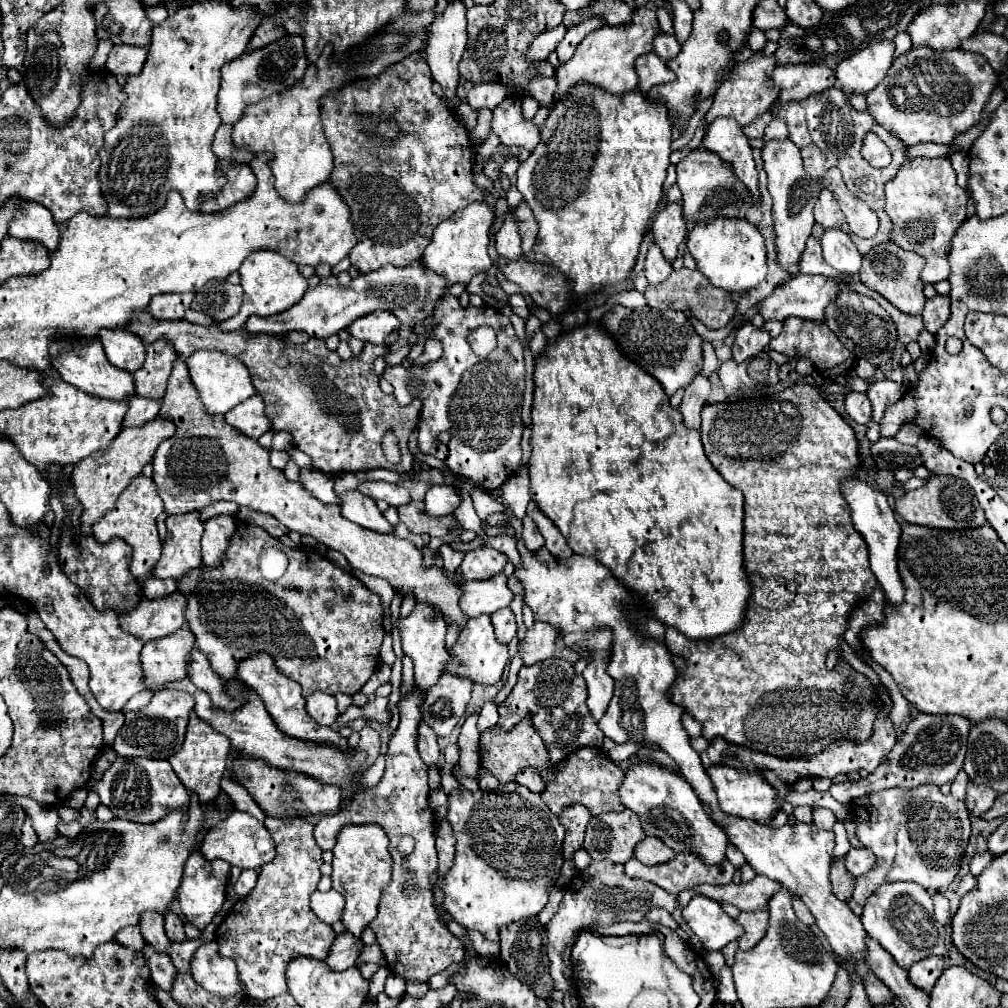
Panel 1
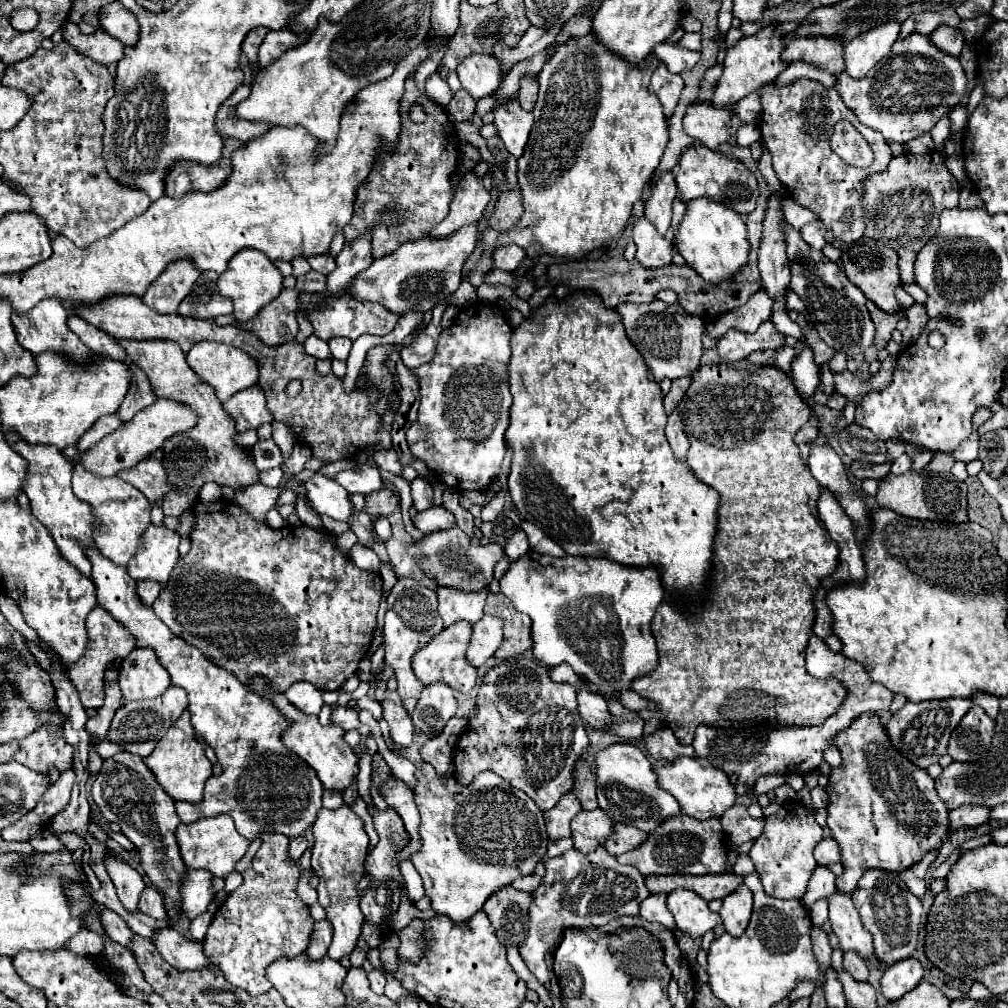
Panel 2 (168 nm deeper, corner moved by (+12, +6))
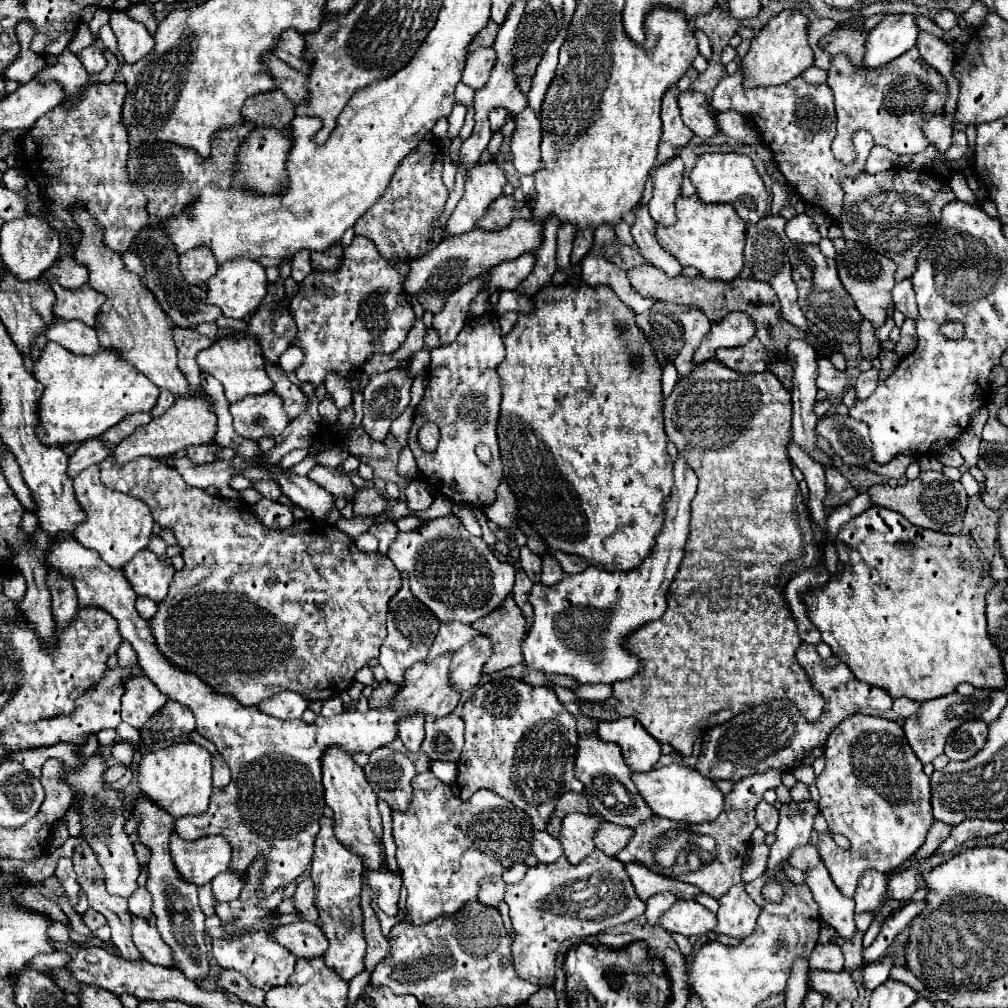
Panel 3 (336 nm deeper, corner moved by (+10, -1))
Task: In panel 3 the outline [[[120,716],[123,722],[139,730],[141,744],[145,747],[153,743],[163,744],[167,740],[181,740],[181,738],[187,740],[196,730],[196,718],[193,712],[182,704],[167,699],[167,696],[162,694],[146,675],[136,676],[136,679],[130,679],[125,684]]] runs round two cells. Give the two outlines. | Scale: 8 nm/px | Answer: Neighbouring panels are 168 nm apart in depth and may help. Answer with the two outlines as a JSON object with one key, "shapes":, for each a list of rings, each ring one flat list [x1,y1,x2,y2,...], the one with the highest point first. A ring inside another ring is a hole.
{"shapes":[[[136,676,125,684,120,716,136,730,142,731,144,724,167,702,167,696,160,692,149,677]],[[167,699,161,711,156,712,144,729,139,731,141,744,149,746,153,743,163,744,169,740,187,740,196,730,196,718,193,712,174,700]]]}

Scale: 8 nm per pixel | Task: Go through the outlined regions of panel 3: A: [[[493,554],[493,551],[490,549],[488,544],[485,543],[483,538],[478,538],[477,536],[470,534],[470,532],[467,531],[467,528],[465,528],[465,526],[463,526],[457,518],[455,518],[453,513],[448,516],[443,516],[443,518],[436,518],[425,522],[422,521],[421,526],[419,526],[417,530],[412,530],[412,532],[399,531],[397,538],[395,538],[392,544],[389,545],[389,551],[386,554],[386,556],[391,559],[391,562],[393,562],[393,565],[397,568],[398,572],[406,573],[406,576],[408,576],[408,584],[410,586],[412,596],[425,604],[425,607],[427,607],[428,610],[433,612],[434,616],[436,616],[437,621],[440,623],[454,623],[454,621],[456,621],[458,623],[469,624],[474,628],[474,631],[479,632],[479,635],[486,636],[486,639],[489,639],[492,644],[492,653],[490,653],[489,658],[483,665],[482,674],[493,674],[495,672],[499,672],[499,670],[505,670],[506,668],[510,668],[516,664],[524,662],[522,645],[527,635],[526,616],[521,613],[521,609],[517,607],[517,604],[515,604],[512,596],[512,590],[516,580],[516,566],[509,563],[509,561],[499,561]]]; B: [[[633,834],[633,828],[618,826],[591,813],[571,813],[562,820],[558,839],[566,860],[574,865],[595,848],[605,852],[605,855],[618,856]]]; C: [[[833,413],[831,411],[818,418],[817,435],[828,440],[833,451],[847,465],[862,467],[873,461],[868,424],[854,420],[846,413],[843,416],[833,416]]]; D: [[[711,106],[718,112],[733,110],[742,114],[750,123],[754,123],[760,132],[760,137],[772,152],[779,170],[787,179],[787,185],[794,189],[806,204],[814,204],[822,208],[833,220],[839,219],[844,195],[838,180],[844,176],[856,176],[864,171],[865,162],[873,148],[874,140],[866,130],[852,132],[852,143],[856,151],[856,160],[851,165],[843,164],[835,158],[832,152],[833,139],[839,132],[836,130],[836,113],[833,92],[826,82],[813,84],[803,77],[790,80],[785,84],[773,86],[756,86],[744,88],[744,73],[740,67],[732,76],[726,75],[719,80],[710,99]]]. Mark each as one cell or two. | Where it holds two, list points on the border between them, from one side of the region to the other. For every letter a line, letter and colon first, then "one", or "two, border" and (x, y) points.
A: two, border (511, 595), (498, 607), (469, 624)
B: two, border (601, 819), (592, 833), (592, 842), (595, 847)
C: one
D: one

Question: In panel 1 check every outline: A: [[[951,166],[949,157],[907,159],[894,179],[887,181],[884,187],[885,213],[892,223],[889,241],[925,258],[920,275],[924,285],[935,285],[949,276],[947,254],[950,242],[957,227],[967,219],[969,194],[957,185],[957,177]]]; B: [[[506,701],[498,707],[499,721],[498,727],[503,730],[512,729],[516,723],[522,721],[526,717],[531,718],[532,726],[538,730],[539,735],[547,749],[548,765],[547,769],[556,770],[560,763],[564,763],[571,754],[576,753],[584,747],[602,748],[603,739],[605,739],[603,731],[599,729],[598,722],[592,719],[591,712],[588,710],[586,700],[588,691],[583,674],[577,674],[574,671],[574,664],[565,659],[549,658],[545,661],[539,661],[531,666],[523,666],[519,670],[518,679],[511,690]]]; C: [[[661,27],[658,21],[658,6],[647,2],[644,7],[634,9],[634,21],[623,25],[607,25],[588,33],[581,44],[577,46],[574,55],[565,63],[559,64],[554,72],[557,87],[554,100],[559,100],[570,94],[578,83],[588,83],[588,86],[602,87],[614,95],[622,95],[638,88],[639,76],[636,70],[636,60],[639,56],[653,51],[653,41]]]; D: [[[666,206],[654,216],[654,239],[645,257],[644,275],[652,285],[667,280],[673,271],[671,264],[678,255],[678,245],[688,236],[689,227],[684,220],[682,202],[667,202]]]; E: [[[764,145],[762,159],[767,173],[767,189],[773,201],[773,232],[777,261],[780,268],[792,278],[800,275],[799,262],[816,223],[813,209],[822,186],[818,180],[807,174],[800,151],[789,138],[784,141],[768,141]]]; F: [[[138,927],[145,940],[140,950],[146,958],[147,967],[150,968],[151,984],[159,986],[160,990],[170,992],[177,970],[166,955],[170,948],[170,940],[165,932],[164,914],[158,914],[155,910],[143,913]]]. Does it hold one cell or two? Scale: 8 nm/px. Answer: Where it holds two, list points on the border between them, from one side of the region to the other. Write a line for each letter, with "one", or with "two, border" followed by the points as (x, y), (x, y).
A: one
B: one
C: one
D: two, border (653, 240), (662, 251), (662, 254), (671, 262)
E: one
F: two, border (145, 940), (156, 950), (165, 954)

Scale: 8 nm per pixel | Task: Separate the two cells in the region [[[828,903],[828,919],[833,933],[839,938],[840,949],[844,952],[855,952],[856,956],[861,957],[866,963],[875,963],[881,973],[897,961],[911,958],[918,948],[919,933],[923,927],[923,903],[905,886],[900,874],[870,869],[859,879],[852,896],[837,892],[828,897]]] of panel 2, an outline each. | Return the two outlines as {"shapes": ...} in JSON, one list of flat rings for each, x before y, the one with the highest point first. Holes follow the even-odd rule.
{"shapes":[[[870,869,859,879,852,900,864,927,871,932,875,956,883,964,891,966,911,958,918,948,919,933,923,927,923,903,905,886,900,874]],[[837,892,828,897,828,903,828,919,833,933,839,938,840,949,844,952,855,952,866,963,875,963,881,973,887,970,888,965,875,956,873,937,864,927,852,896]]]}

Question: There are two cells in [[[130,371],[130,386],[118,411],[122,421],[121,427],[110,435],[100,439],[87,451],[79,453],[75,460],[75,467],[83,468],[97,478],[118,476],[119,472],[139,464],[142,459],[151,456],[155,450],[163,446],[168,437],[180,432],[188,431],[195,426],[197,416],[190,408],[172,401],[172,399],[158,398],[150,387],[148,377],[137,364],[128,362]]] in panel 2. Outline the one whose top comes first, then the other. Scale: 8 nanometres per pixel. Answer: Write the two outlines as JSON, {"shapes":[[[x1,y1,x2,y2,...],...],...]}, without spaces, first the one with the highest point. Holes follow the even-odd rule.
{"shapes":[[[128,362,130,371,130,386,118,411,123,422,129,421,139,411,152,405,158,399,150,387,148,377,137,364]],[[158,398,152,405,124,422,116,431,100,439,87,451,80,452,75,460,75,467,83,468,84,471,96,475,97,478,118,476,119,472,131,469,142,459,151,456,155,450,160,449,168,437,192,429,196,421,197,416,187,406,172,399]]]}

